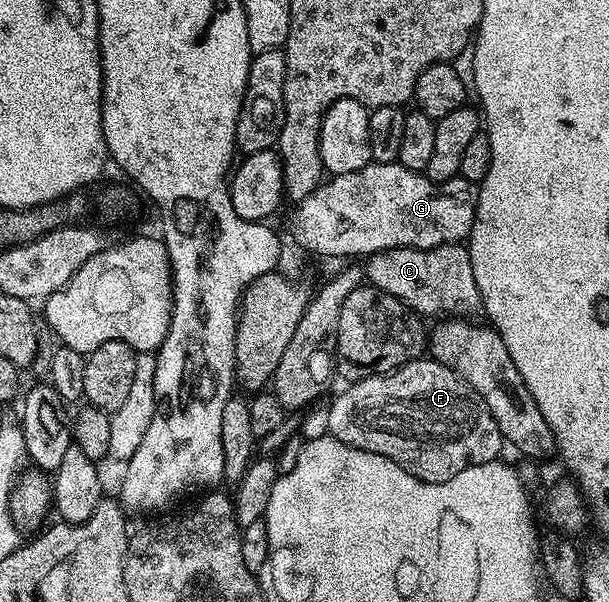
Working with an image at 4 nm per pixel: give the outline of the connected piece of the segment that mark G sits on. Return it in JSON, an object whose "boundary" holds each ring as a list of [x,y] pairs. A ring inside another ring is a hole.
{"boundary":[[[371,161],[364,169],[356,169],[356,173],[344,173],[327,178],[321,187],[318,187],[311,195],[297,200],[294,212],[290,215],[290,235],[306,251],[315,251],[318,255],[362,255],[369,257],[378,251],[387,251],[397,247],[415,247],[416,249],[432,249],[439,247],[441,243],[462,243],[469,240],[470,230],[474,224],[474,214],[478,204],[478,187],[467,179],[455,177],[444,181],[441,185],[434,183],[425,173],[409,171],[401,163],[375,163]]]}

